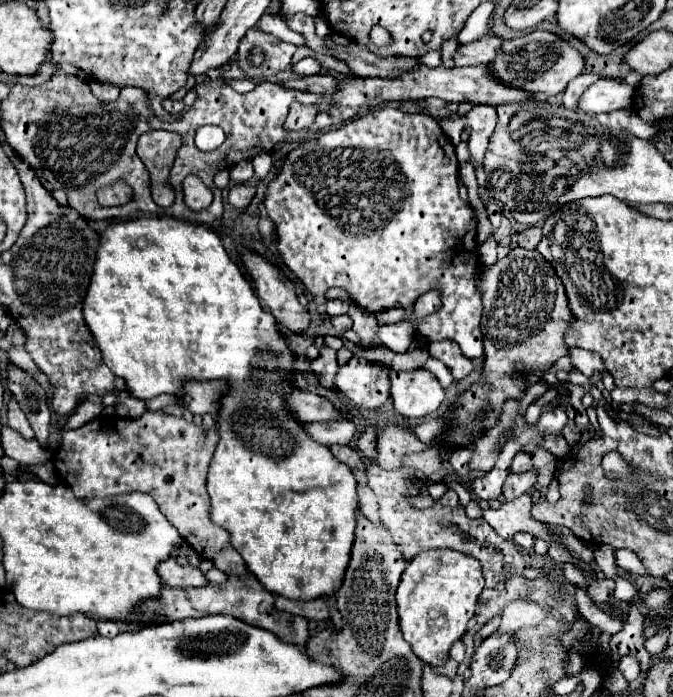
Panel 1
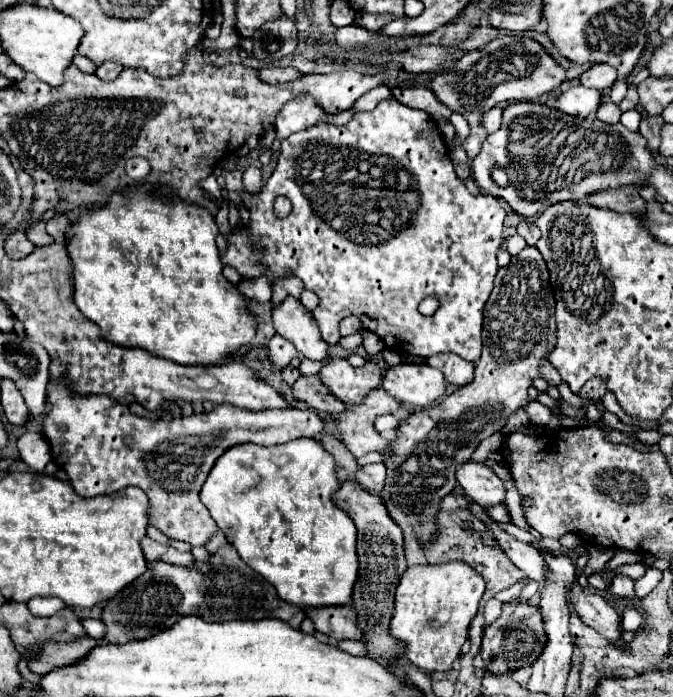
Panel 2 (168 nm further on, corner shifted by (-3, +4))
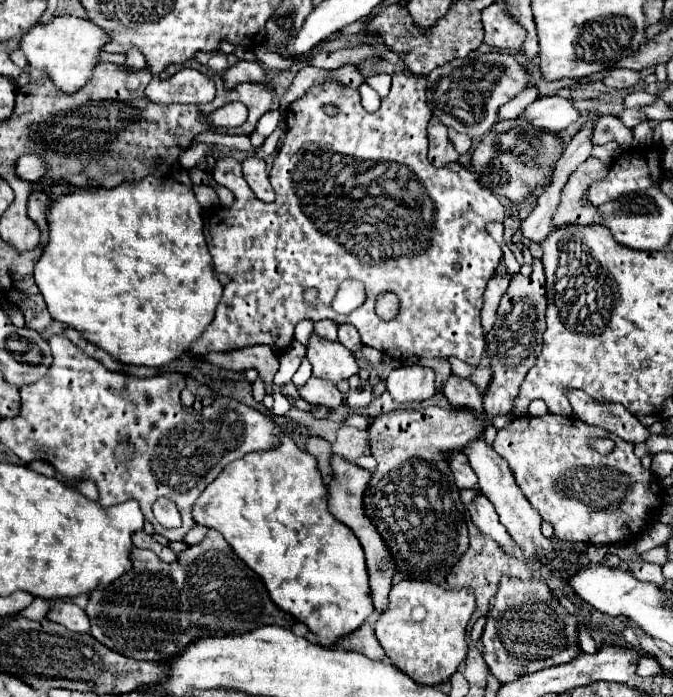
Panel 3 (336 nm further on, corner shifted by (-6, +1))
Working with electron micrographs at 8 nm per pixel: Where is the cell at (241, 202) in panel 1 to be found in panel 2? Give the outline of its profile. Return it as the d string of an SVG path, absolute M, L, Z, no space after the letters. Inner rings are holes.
M248 166L246 172L244 172L244 176L242 176L242 182L244 182L244 188L246 188L250 194L258 192L258 190L262 188L262 172L260 172L260 168Z

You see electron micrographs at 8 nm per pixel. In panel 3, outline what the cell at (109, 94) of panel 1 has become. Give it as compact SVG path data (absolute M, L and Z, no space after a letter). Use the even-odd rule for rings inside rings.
M131 49L131 51L127 53L127 59L125 59L125 63L121 65L121 69L127 69L127 73L135 73L135 71L139 71L139 69L145 69L145 65L147 65L145 57L143 57L139 51Z

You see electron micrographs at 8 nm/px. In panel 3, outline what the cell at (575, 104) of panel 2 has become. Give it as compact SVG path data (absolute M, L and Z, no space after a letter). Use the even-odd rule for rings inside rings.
M537 97L525 111L523 119L547 131L563 131L581 117L579 109L563 97Z

